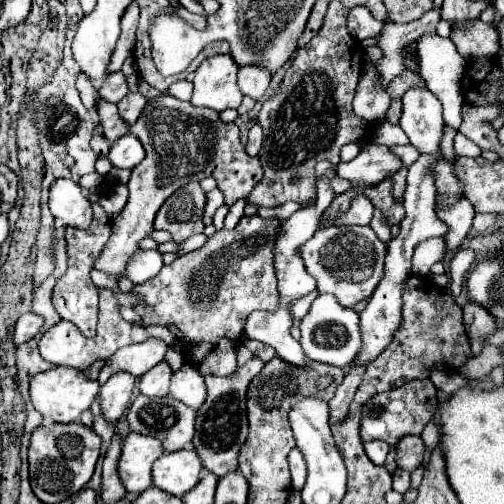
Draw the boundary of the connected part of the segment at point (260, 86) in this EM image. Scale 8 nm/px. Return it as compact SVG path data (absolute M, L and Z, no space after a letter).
M242 66L238 70L238 86L244 96L250 96L254 100L260 100L266 94L266 88L270 84L270 74L262 72L254 66Z

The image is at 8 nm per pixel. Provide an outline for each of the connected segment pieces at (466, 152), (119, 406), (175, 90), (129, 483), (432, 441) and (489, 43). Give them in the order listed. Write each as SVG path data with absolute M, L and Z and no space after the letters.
M460 132L454 138L454 150L456 150L458 156L480 156L482 154L482 150L472 140L462 136Z
M116 372L100 388L102 414L106 416L108 422L116 422L124 414L124 410L128 408L134 382L136 382L136 378L130 372Z
M178 80L168 88L168 94L178 98L178 100L186 100L188 102L188 90L192 88L192 84L188 84L188 80Z
M130 432L122 440L118 476L128 494L138 494L152 486L152 464L162 454L162 444L150 436L138 436L136 432Z
M430 422L430 424L424 428L422 440L424 440L424 446L426 446L426 448L430 448L430 450L436 448L436 444L438 444L438 426L436 426L434 422Z
M472 20L468 26L452 24L450 32L458 52L470 60L470 56L486 56L486 52L498 52L498 32L482 20Z

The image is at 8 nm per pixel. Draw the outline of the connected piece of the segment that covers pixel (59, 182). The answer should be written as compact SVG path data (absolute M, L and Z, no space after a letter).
M56 178L50 186L48 206L54 218L74 228L88 228L92 222L92 208L86 192L74 180Z

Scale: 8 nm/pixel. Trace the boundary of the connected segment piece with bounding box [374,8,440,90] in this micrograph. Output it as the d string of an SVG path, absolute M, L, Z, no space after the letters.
M432 8L430 12L426 12L424 16L407 24L396 24L396 22L388 22L382 30L382 38L380 38L380 48L382 48L382 58L380 62L376 62L376 74L378 74L378 84L386 90L388 84L402 74L404 62L402 62L402 48L410 42L414 42L418 36L422 36L422 32L436 32L440 20L440 12L436 8Z

